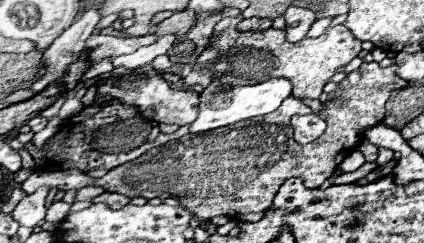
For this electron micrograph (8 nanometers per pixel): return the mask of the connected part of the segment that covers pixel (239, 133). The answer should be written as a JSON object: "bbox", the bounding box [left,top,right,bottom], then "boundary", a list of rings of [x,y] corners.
{"bbox":[21,62,407,222],"boundary":[[[377,62],[361,64],[361,68],[339,82],[339,88],[331,94],[337,96],[337,102],[331,100],[325,104],[327,132],[309,144],[297,144],[293,140],[293,128],[289,120],[293,114],[311,114],[311,108],[299,98],[287,96],[275,112],[263,118],[251,118],[247,122],[237,122],[235,126],[225,126],[223,130],[197,134],[193,138],[185,136],[161,148],[151,148],[137,160],[113,168],[103,178],[91,178],[79,170],[33,170],[21,184],[21,190],[31,194],[39,186],[79,190],[93,184],[103,186],[107,192],[119,192],[129,198],[195,198],[195,216],[203,220],[223,214],[233,220],[255,222],[263,218],[279,186],[287,178],[299,176],[307,188],[319,188],[337,170],[345,156],[349,156],[361,144],[361,130],[383,122],[385,102],[391,92],[407,86],[407,82],[397,78],[395,64],[389,68],[381,68]]]}

